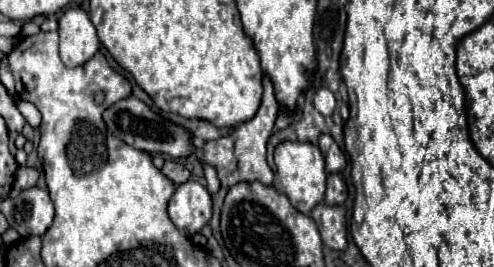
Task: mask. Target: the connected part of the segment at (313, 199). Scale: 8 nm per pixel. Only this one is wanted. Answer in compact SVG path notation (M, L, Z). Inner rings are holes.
M283 141L275 147L275 167L277 167L277 181L279 189L289 197L291 205L301 211L309 213L317 203L325 197L325 161L317 145L313 143L301 143L301 141Z

